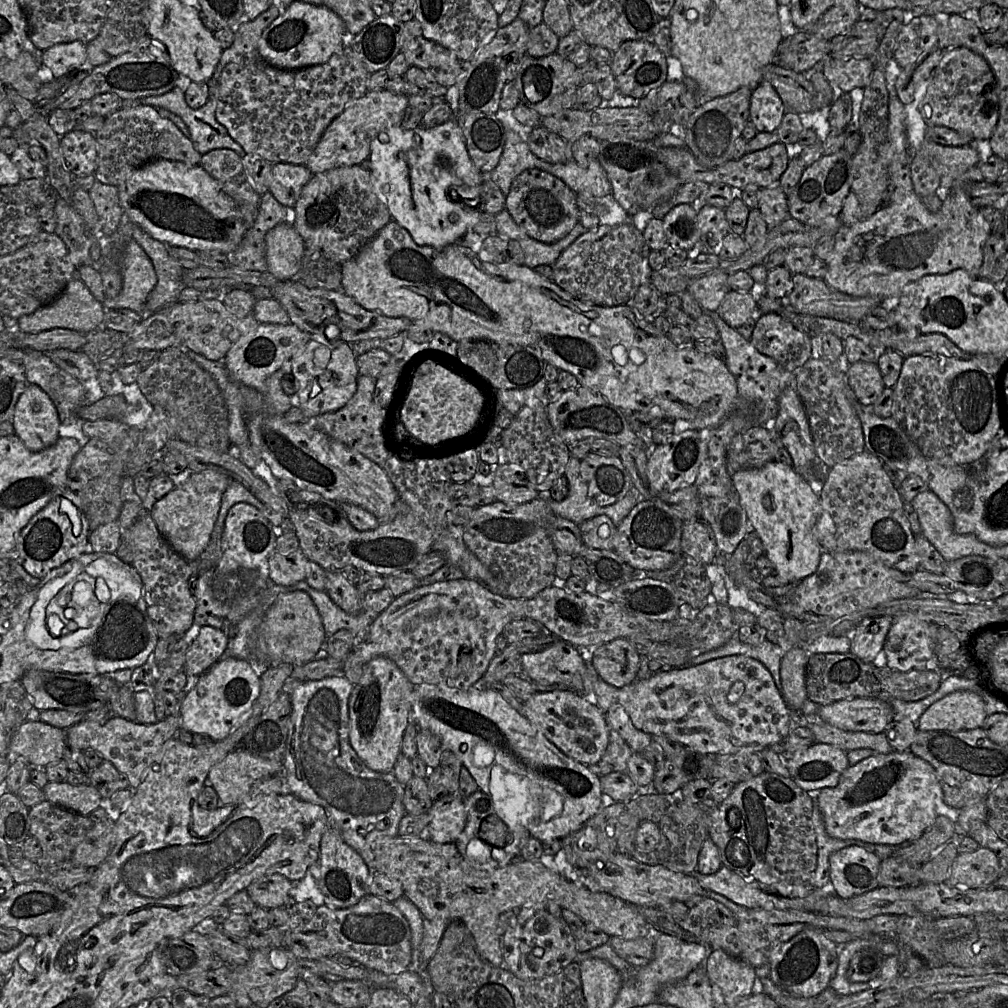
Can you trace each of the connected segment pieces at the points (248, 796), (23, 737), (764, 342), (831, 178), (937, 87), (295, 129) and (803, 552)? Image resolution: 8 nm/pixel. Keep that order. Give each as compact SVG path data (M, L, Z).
M237 748L211 768L207 784L215 789L221 804L229 806L247 803L258 796L280 794L284 778L283 761L257 757L242 748Z
M33 716L12 730L8 751L11 758L24 758L32 768L45 768L63 758L65 731Z
M768 312L756 321L750 342L760 353L794 372L811 357L811 340L779 314Z
M842 148L806 167L799 182L787 196L789 217L813 227L822 225L829 217L839 217L843 201L851 192L852 156Z
M966 47L944 50L918 109L929 126L945 126L974 140L989 140L999 119L995 74L983 56Z
M349 44L327 62L297 70L284 70L276 64L270 65L255 50L223 68L218 84L216 119L246 154L259 156L272 164L305 165L332 120L368 91L369 75Z
M771 461L761 467L744 468L731 476L741 506L761 538L765 556L774 564L776 574L799 582L813 574L824 552L816 539L816 524L822 513L820 496L793 466Z

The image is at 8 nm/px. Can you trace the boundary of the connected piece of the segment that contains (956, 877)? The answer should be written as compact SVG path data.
M980 846L974 852L959 853L943 883L950 887L981 889L995 882L1002 873L997 855Z

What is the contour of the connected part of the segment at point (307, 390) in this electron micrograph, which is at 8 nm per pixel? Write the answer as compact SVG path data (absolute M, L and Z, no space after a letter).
M313 335L312 339L296 356L292 357L292 373L299 383L300 407L308 418L342 408L355 394L359 376L357 356L350 343L343 341L340 336L338 339L332 339L331 341L321 335Z

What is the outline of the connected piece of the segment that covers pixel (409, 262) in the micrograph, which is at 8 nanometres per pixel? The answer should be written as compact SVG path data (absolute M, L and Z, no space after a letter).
M395 221L386 224L352 259L342 264L342 290L353 298L363 308L377 312L387 317L407 317L413 323L428 326L434 332L448 335L457 342L463 340L487 340L501 344L519 345L531 351L545 363L556 366L559 370L565 370L573 374L579 385L603 396L610 404L620 408L624 415L632 415L634 411L649 412L653 408L660 409L668 420L685 419L695 426L696 430L716 427L727 415L739 409L751 409L752 406L739 394L736 379L728 370L726 364L714 354L697 351L688 348L686 344L675 345L667 337L655 328L652 318L646 318L639 314L634 307L623 304L620 306L599 306L578 300L559 288L553 280L548 280L525 265L494 264L484 262L478 255L462 246L459 242L448 245L443 249L435 249L430 246L420 246L414 242L409 232Z

